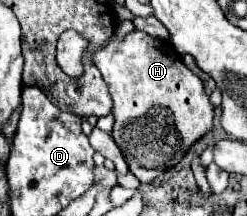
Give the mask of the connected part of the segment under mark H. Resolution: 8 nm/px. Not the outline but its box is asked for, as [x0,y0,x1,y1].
[93,31,213,183]

